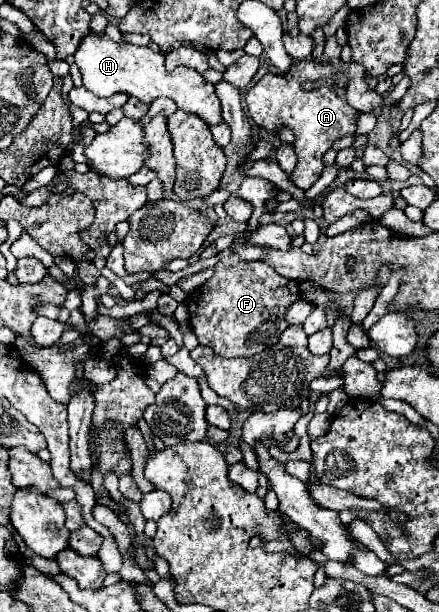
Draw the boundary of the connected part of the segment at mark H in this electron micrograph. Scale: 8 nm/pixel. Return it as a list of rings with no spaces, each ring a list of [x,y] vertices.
[[[90,32],[90,36],[86,36],[82,44],[78,44],[74,52],[74,62],[82,72],[84,86],[96,96],[112,96],[116,92],[126,92],[146,104],[154,102],[158,96],[168,96],[178,104],[180,110],[202,116],[202,120],[206,120],[206,124],[210,126],[222,122],[220,100],[216,98],[214,84],[208,84],[202,74],[190,68],[176,68],[168,72],[164,68],[164,54],[154,52],[148,46],[134,46],[128,42],[118,44],[106,34]]]

